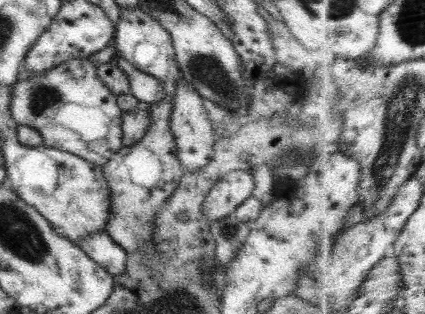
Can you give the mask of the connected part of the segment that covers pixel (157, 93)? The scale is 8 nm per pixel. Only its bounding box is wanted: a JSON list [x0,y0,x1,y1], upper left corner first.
[116,58,166,104]

